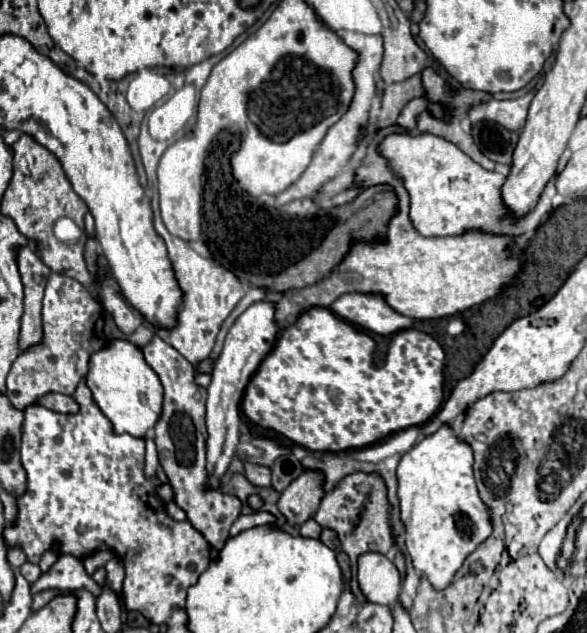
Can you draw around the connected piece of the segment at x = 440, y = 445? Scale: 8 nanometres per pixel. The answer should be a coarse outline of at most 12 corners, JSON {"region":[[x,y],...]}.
{"region":[[448,426],[400,458],[416,572],[446,588],[492,532]]}

